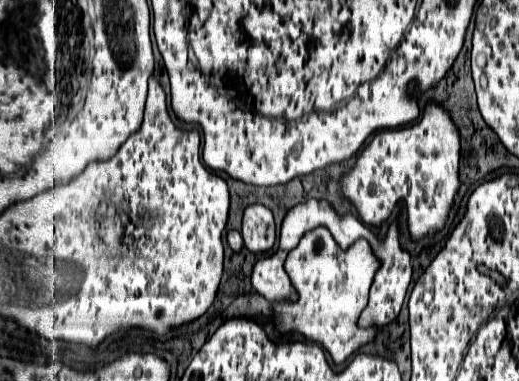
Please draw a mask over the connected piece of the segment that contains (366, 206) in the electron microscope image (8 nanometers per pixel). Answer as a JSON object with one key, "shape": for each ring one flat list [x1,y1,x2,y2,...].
{"shape":[[429,105,419,123,405,129,381,131,362,150,355,169,341,183,341,193,353,201,365,223,379,225,393,209,403,205,411,237,419,239,443,227,459,189,459,131,441,107]]}

